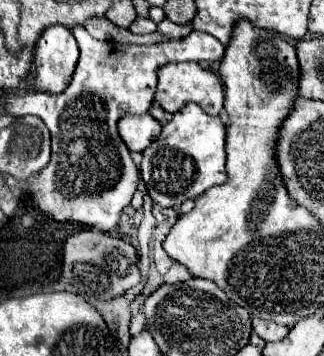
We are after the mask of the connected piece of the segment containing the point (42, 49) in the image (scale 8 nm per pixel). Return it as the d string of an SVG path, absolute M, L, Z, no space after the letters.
M52 25L44 31L34 51L34 77L26 91L62 93L72 81L78 63L78 45L70 29Z

